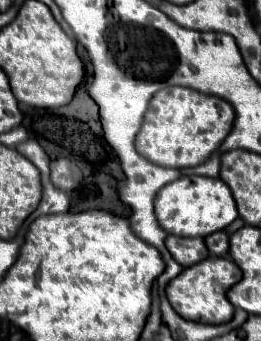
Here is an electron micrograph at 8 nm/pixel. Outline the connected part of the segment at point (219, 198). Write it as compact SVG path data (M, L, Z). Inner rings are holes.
M183 175L167 183L167 187L163 187L157 193L153 205L155 205L155 215L159 219L159 225L169 235L179 235L179 237L207 237L215 231L225 229L237 217L233 195L219 177L213 179L201 175L191 175L191 177Z

